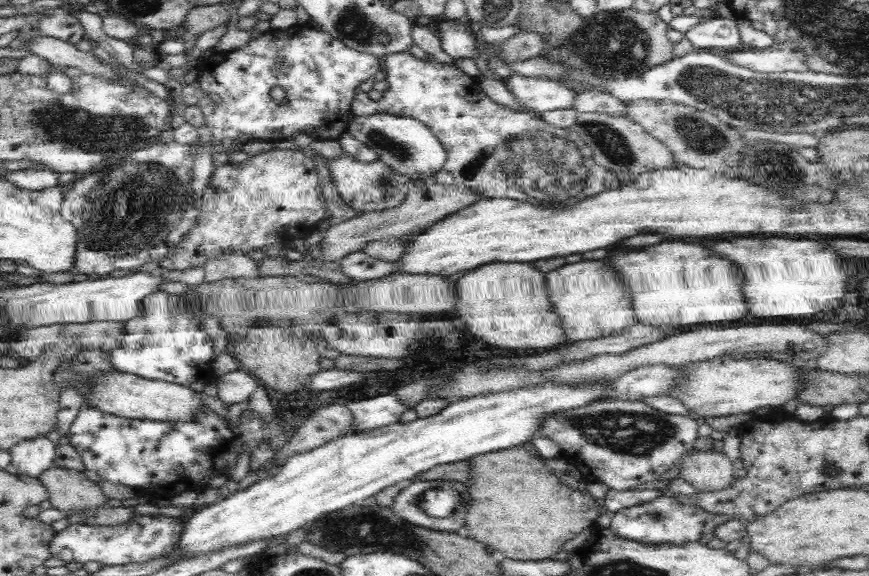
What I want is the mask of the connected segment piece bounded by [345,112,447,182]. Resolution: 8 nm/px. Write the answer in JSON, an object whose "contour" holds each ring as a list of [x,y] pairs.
{"contour":[[[379,112],[366,116],[352,116],[345,131],[357,141],[372,148],[380,161],[414,182],[435,176],[446,160],[447,152],[431,130],[424,126],[424,123],[404,115]]]}

